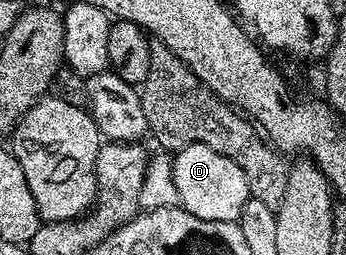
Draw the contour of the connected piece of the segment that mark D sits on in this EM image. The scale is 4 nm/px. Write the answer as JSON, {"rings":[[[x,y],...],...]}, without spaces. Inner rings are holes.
{"rings":[[[192,144],[177,151],[172,158],[173,176],[182,209],[200,216],[200,220],[237,222],[250,197],[250,185],[240,168],[228,156],[208,148],[208,144]]]}

